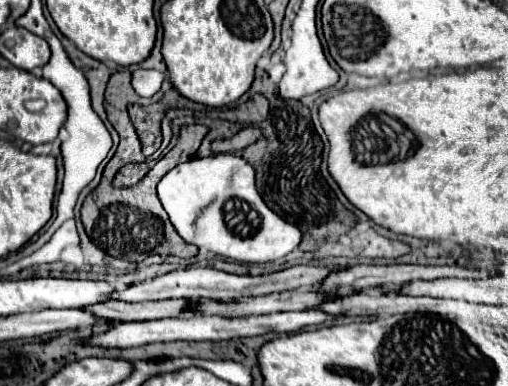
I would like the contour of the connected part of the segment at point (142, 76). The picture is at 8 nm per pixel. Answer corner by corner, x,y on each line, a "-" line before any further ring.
137,69
133,73
133,87
141,97
153,97
163,85
163,73
161,71
145,71

